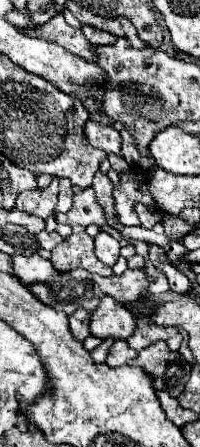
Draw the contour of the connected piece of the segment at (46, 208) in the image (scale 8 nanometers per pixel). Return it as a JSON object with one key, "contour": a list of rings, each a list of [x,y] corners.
{"contour":[[[54,179],[46,189],[20,193],[16,199],[16,207],[24,213],[36,215],[46,221],[56,213],[56,195],[58,195],[58,179]]]}

